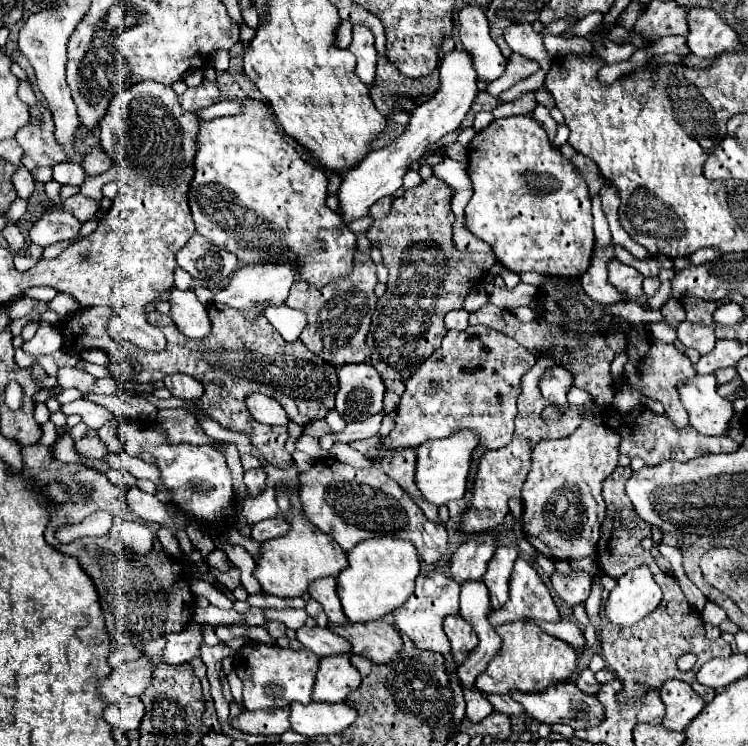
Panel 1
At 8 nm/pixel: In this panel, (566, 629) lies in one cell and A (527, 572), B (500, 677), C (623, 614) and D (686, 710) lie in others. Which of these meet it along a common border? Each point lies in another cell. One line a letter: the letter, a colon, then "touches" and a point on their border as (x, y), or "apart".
A: touches (550, 622)
B: touches (556, 636)
C: apart
D: apart

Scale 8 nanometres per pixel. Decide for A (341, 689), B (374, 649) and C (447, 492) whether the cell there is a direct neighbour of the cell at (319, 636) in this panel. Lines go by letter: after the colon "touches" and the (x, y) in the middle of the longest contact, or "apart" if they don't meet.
A: touches (334, 654)
B: touches (340, 636)
C: apart

